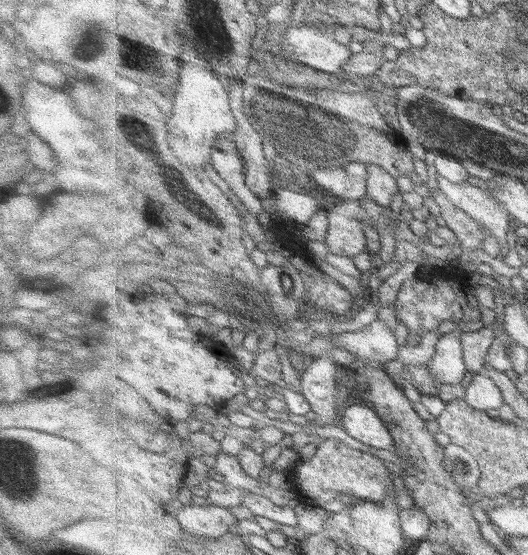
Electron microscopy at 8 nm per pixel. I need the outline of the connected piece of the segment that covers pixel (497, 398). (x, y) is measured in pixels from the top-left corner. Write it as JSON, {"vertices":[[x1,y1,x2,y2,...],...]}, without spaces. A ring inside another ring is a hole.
{"vertices":[[485,372,474,375,465,399,472,407,483,412,498,410,506,405,503,389]]}

